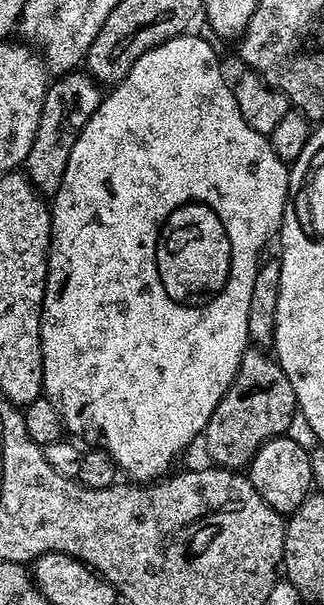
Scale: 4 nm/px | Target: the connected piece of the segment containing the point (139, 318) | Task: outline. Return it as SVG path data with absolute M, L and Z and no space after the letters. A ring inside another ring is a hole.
M192 34L176 35L172 39L165 41L162 45L158 45L154 49L142 53L142 57L138 57L138 61L134 61L130 73L126 73L124 80L121 83L115 84L109 90L112 91L109 95L107 92L101 98L100 107L94 113L94 117L90 117L90 121L86 121L86 129L82 129L78 141L74 141L74 149L70 149L70 161L66 161L66 173L62 177L62 185L50 203L52 213L52 244L48 247L48 276L44 282L44 303L40 306L40 344L42 345L42 365L44 366L43 394L54 405L54 409L58 409L65 428L77 440L83 441L85 444L88 442L88 445L91 445L93 448L105 451L116 462L117 468L123 474L125 471L128 474L125 476L132 481L159 480L169 470L167 467L195 439L197 442L203 436L205 425L210 421L210 417L214 413L218 401L222 401L226 389L234 381L234 377L238 373L238 365L242 361L245 351L249 350L248 318L250 317L250 297L254 293L256 268L262 259L260 250L267 245L268 238L271 235L273 238L277 234L280 224L284 222L285 210L290 203L290 187L288 191L289 164L281 160L277 153L275 153L271 147L269 136L258 133L254 129L250 129L250 125L246 125L246 117L242 117L242 113L238 109L235 90L230 86L230 83L224 80L224 75L220 72L220 59L216 56L215 49L206 40L199 39L198 36Z

